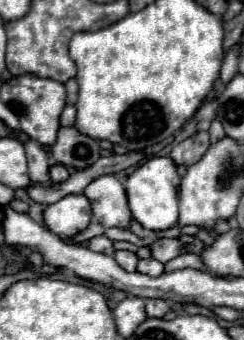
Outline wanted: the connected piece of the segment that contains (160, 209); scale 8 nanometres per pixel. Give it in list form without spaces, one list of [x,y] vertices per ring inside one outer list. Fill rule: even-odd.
[[[153,157],[139,165],[125,183],[129,209],[135,221],[143,225],[143,229],[165,231],[177,225],[177,201],[179,201],[179,183],[181,177],[177,173],[175,163],[169,157]]]

